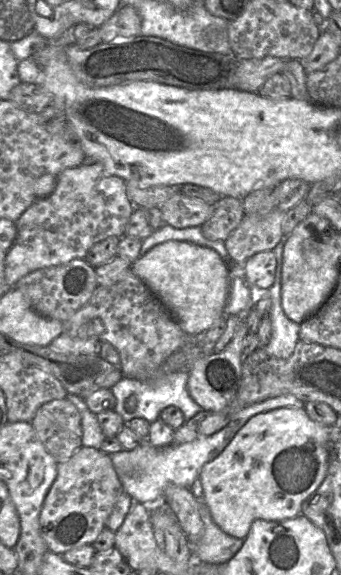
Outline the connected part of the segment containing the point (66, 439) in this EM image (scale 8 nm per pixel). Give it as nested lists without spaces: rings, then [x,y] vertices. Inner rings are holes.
[[[66,398],[40,406],[30,423],[57,463],[68,460],[82,446],[81,416]]]

